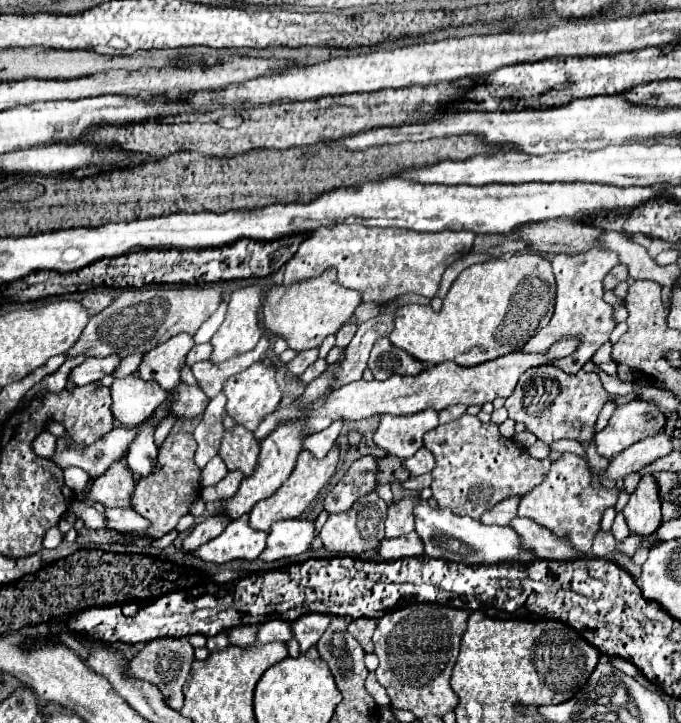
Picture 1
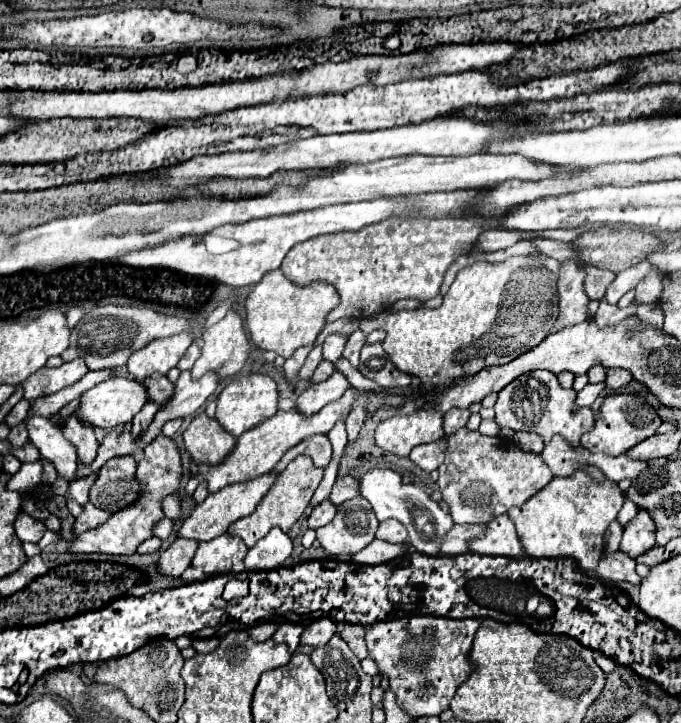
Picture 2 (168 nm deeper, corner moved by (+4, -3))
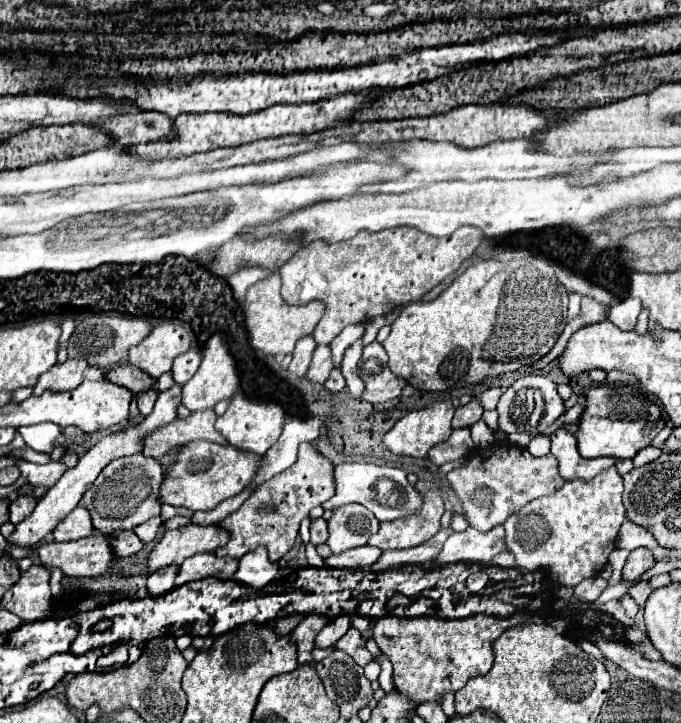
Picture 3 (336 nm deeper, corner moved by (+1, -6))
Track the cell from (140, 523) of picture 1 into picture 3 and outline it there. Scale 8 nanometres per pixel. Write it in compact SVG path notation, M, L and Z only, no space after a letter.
M77 506L63 522L57 524L57 528L53 530L53 538L55 538L55 542L67 542L67 540L85 538L91 532L93 532L91 516L87 514L87 510L83 506Z

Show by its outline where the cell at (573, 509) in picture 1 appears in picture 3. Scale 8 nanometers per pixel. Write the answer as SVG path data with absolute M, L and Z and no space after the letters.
M605 470L601 474L597 474L593 480L585 482L585 480L571 480L565 482L557 492L549 494L549 496L541 496L529 504L525 504L521 510L517 510L515 514L511 514L507 518L505 532L507 532L507 550L513 552L517 566L521 570L539 570L545 568L549 570L547 574L551 576L551 580L559 586L567 586L567 588L575 588L579 582L583 582L585 578L597 576L605 566L607 566L607 558L611 554L611 550L615 548L615 538L619 532L619 526L625 518L625 506L621 502L623 496L623 478L619 476L617 470Z

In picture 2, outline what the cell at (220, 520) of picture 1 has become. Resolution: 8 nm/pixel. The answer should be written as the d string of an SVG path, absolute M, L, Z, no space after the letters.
M176 539L158 559L156 563L156 571L164 577L174 577L178 579L192 561L192 555L196 553L198 543L192 539Z

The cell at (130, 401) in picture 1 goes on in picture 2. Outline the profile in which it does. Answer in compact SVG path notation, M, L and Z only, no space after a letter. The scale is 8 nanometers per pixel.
M112 377L108 381L102 381L94 385L92 389L84 391L80 395L80 405L76 411L78 421L90 425L90 427L100 427L100 429L116 429L118 425L126 425L132 421L132 417L140 411L140 407L148 401L148 395L144 391L144 385L128 379L128 377Z

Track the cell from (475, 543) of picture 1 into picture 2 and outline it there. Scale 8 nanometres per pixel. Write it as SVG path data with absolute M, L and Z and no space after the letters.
M370 469L366 473L356 475L358 493L372 503L378 521L396 519L408 529L408 539L418 553L424 555L438 555L440 549L440 535L452 527L452 517L440 509L440 505L418 485L402 483L400 473L392 469Z

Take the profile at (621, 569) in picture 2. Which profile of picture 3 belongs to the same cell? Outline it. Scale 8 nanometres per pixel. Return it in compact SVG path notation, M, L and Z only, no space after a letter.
M639 582L639 584L635 584L635 586L629 590L629 594L633 596L633 600L635 600L639 606L643 606L645 600L647 600L647 596L651 594L651 586L649 586L649 582Z

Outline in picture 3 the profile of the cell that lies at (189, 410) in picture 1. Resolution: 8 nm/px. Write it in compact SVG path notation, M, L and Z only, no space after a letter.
M125 364L125 366L115 366L107 372L107 380L119 384L119 386L125 386L129 388L133 394L141 394L141 390L151 390L155 388L157 380L147 376L143 370L131 366L131 364Z

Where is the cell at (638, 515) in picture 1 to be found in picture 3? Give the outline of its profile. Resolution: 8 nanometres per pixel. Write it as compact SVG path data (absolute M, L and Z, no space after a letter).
M635 548L629 552L629 558L623 566L623 580L637 580L645 570L655 564L653 552L649 548Z

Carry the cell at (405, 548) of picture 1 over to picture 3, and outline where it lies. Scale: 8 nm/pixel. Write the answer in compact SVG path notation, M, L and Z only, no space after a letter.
M359 546L341 554L331 554L325 564L333 568L351 568L351 570L369 570L383 552L375 546Z

